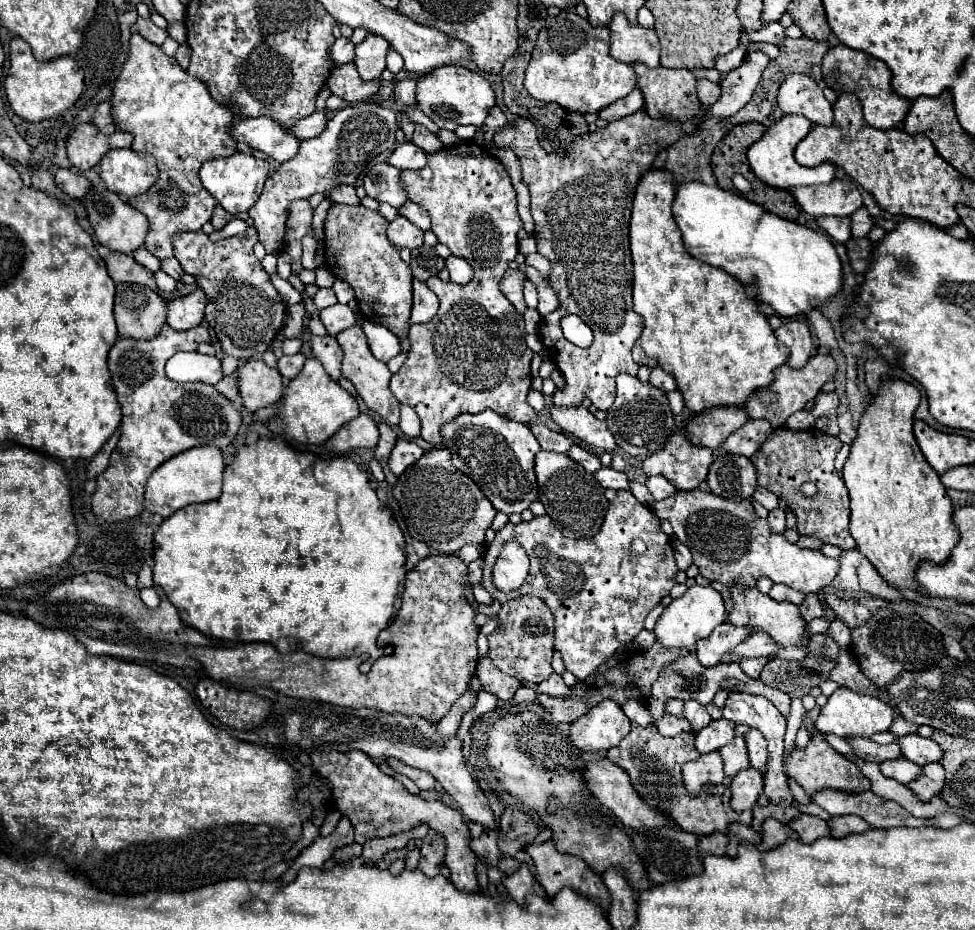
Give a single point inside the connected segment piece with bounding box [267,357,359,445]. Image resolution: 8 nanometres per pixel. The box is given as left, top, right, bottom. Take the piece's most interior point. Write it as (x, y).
(313, 401)

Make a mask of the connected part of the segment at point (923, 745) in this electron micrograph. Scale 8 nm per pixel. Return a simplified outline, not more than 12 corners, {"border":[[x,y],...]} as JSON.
{"border":[[899,737],[903,757],[921,765],[943,757],[933,739]]}

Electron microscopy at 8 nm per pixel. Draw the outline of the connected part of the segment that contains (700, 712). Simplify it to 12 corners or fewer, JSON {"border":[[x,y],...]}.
{"border":[[697,701],[685,703],[685,719],[693,731],[711,721],[707,707]]}

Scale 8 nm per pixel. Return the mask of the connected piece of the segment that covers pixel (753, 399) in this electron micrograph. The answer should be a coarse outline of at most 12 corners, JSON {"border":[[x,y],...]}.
{"border":[[831,355],[805,367],[781,365],[771,385],[745,403],[751,419],[775,429],[801,411],[833,377]]}

